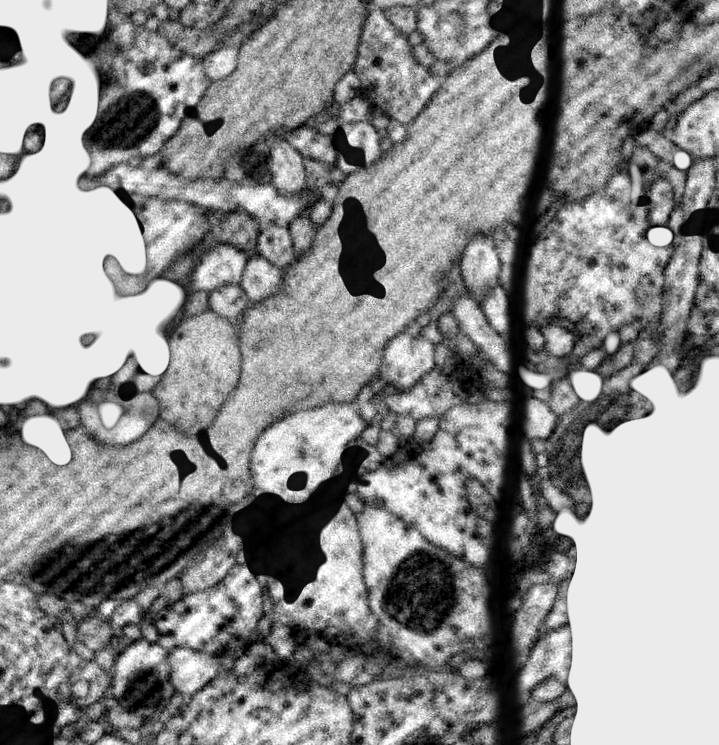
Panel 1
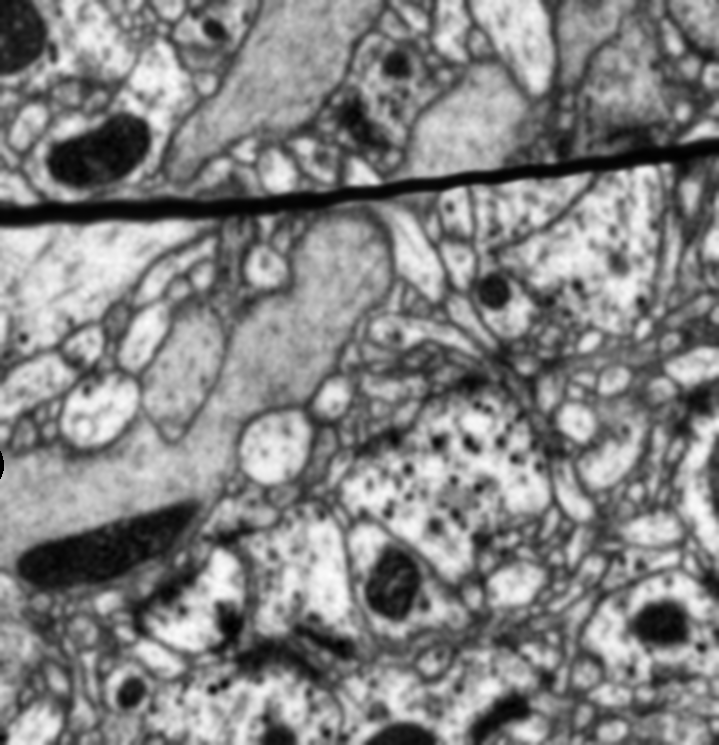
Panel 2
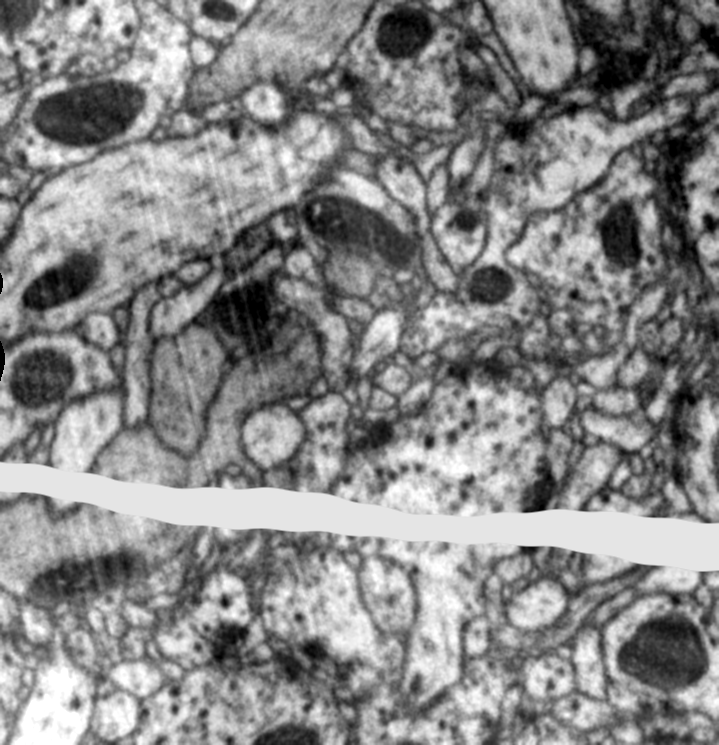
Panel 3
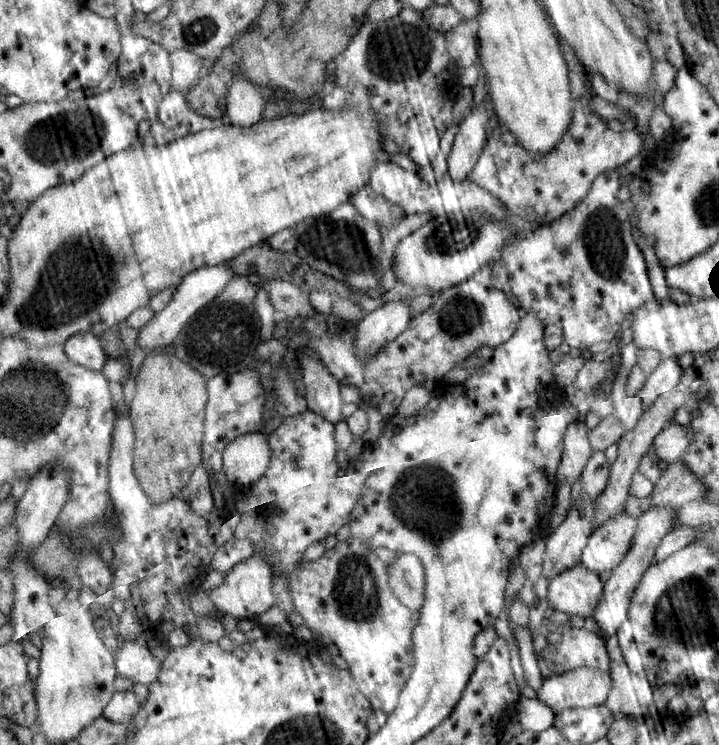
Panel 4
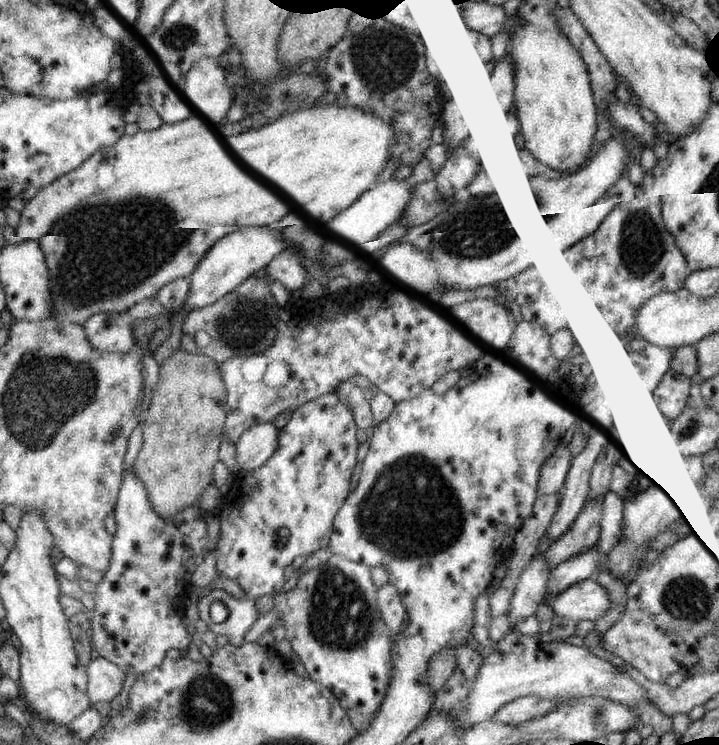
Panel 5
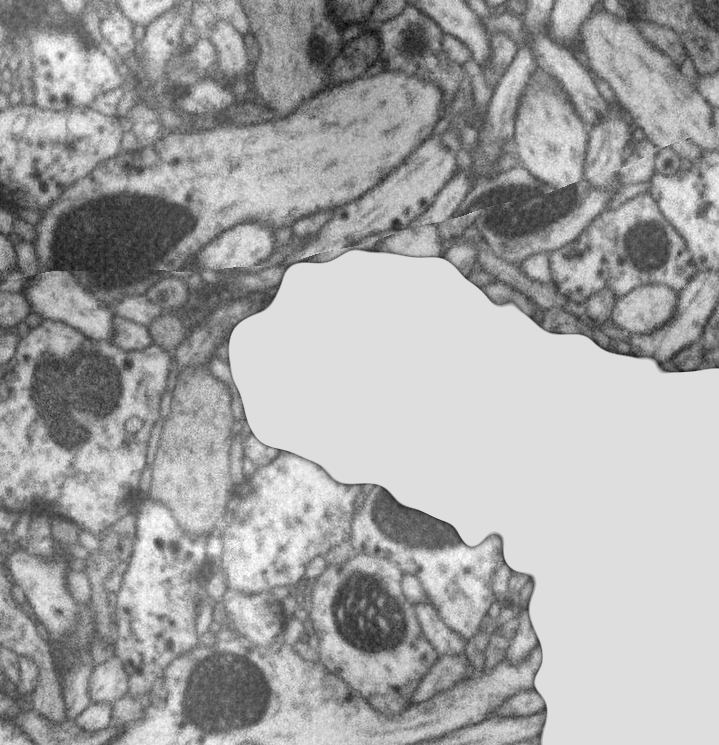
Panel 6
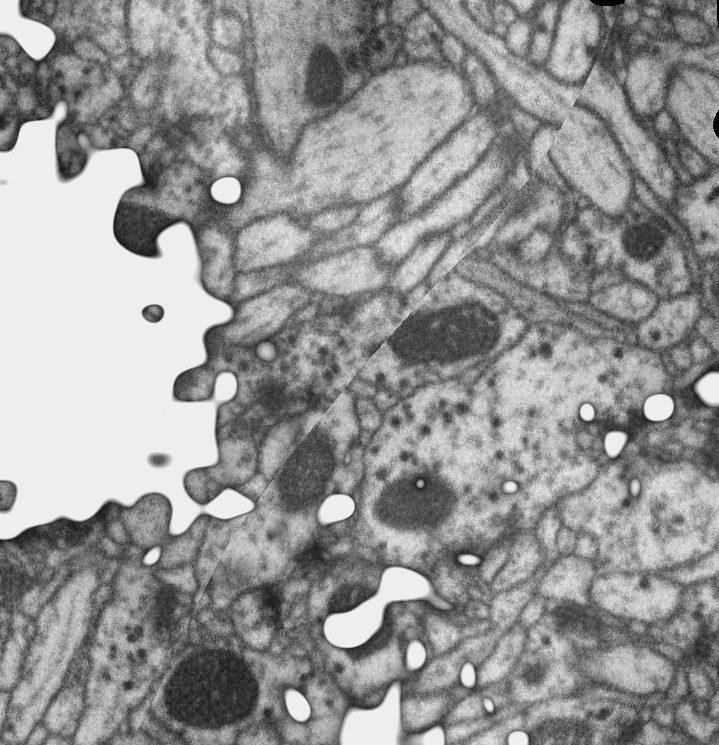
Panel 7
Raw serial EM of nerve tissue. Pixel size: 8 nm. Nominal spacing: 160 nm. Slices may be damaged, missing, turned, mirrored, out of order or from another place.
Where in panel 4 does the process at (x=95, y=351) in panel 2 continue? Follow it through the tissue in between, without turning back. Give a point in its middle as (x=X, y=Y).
(x=87, y=350)

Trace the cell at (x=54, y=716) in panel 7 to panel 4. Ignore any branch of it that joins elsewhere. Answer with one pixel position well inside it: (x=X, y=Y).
(x=134, y=660)

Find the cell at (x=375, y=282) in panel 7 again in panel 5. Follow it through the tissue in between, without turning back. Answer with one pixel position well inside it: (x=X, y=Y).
(x=503, y=236)

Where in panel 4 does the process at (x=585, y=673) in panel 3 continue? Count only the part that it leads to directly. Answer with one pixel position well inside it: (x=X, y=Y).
(x=656, y=521)

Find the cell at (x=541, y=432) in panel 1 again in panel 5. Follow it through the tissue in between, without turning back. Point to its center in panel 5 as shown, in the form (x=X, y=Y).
(x=695, y=431)

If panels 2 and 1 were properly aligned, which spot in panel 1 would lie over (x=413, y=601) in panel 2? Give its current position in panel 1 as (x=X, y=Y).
(x=446, y=608)

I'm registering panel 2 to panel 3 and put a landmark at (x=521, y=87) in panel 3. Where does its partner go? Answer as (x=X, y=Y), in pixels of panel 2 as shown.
(x=521, y=124)

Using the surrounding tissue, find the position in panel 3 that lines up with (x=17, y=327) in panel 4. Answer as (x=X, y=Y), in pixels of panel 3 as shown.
(x=35, y=296)

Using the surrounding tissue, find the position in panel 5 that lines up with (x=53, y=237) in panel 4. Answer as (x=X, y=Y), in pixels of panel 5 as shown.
(x=50, y=228)

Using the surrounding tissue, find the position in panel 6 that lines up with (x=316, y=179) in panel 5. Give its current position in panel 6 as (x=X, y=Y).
(x=344, y=160)

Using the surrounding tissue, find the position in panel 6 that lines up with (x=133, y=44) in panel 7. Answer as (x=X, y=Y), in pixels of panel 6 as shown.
(x=125, y=36)

